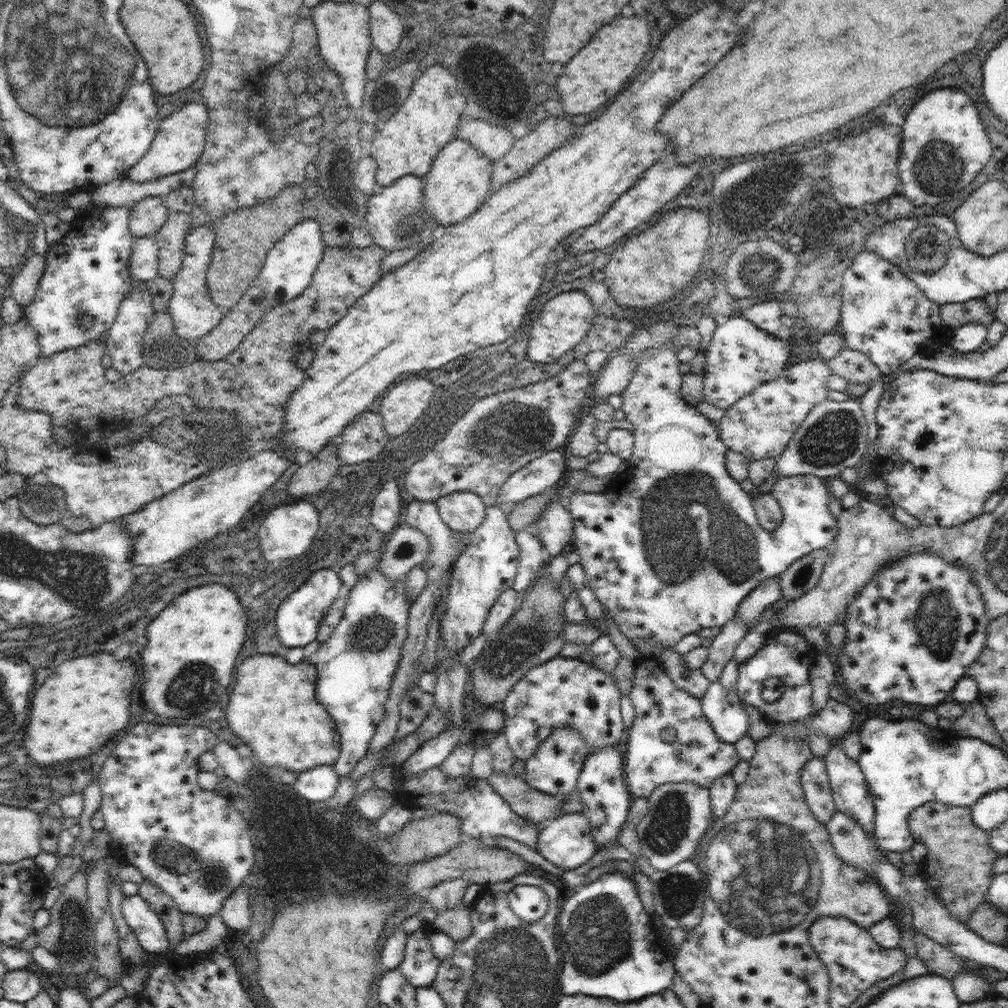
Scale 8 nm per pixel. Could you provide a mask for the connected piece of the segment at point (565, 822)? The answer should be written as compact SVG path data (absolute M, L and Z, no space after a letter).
M564 812L541 826L537 850L565 870L586 864L597 852L584 812Z

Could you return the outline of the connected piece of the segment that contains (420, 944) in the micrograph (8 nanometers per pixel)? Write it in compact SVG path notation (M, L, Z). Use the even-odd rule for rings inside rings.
M418 929L407 936L404 961L398 966L398 969L414 986L426 987L431 986L435 981L440 962L439 958L432 952L432 945L429 943L426 931Z

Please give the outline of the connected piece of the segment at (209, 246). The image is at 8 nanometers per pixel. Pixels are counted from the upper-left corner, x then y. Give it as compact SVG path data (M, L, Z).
M207 224L192 229L186 236L182 268L173 281L173 295L168 306L173 318L174 333L186 342L199 339L212 332L225 315L225 310L213 303L207 287L206 272L215 248L216 234L214 228Z

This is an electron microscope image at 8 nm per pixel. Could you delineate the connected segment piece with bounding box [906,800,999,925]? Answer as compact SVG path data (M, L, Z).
M934 800L915 808L906 821L909 835L926 846L927 851L922 861L924 868L920 875L927 881L929 890L933 892L935 898L964 925L969 922L979 904L986 899L994 875L993 864L999 857L990 844L989 832L981 830L974 824L970 809L968 806L954 806Z

